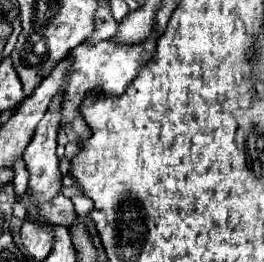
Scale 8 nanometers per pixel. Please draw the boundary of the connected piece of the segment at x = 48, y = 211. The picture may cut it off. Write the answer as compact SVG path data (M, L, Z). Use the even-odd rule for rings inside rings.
M60 193L60 195L56 195L52 201L48 201L48 203L44 203L44 205L40 207L40 217L42 217L46 223L70 227L72 221L76 219L74 203Z

